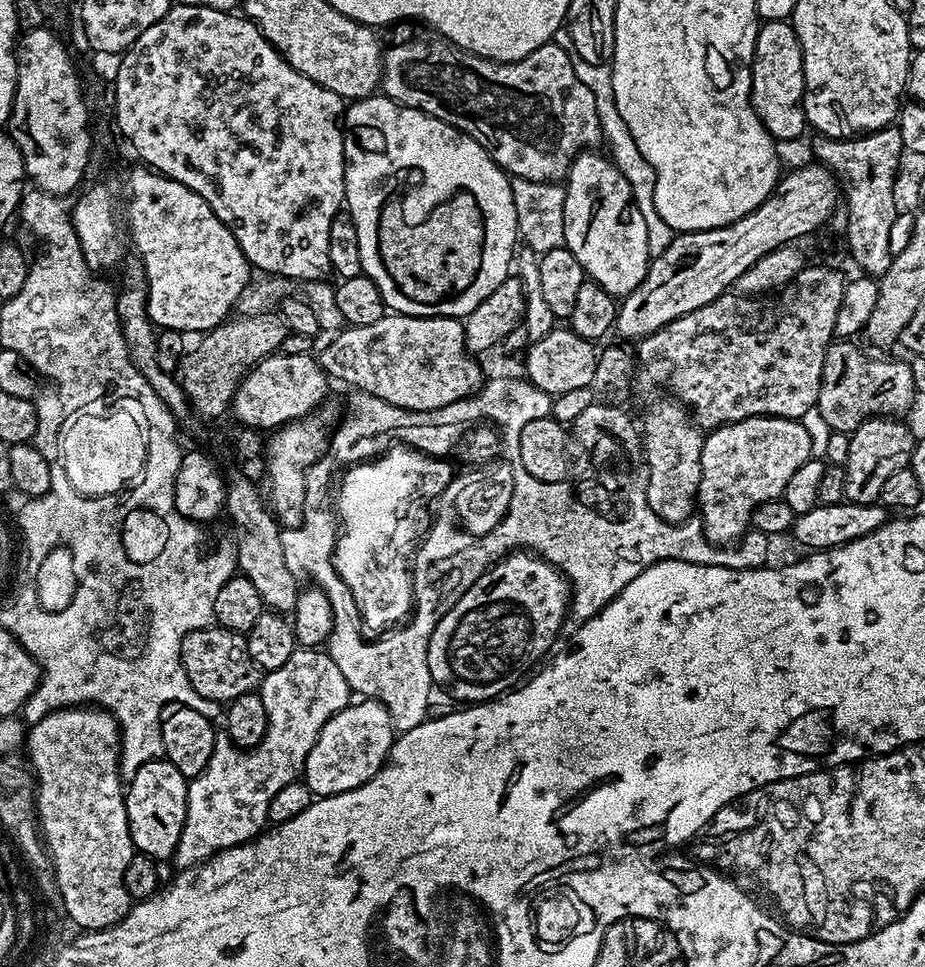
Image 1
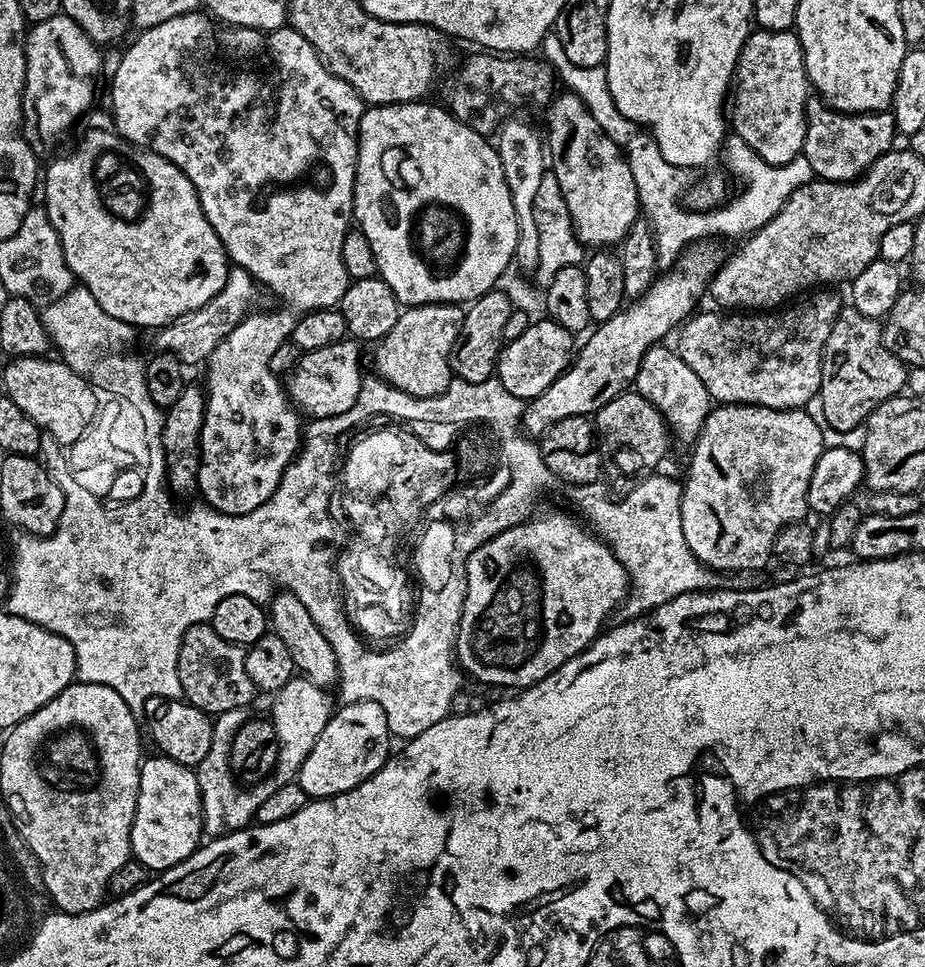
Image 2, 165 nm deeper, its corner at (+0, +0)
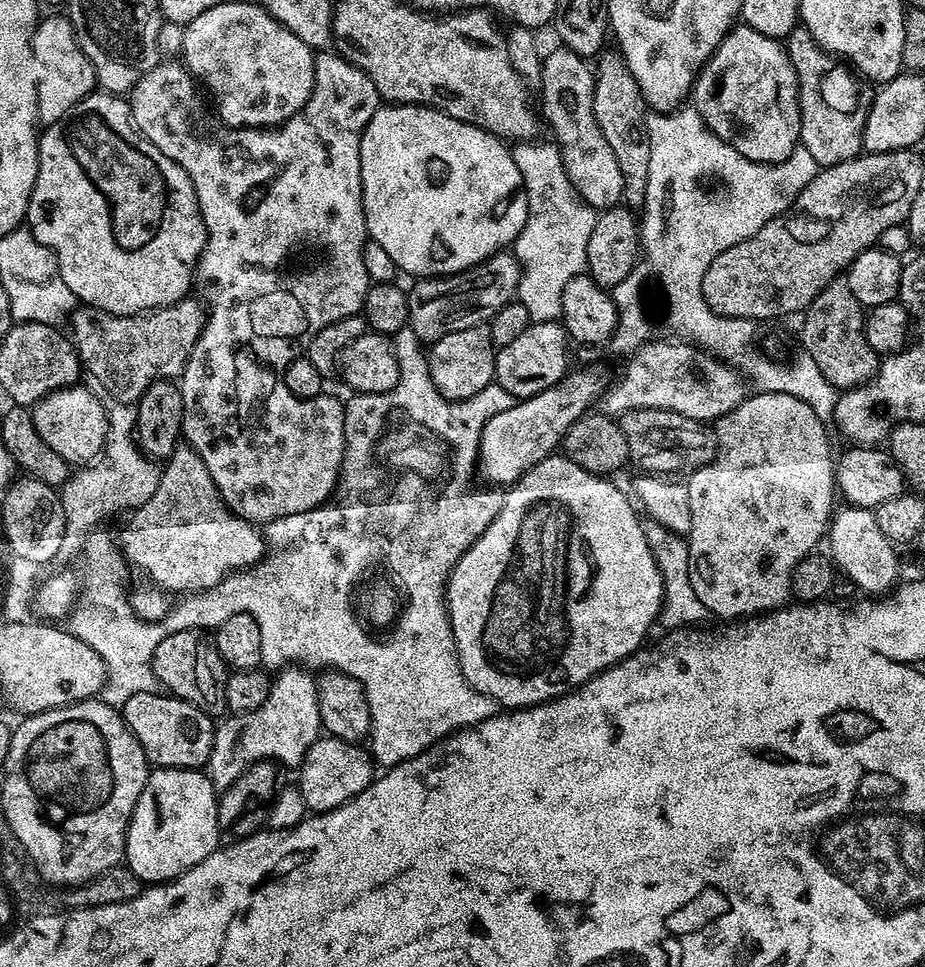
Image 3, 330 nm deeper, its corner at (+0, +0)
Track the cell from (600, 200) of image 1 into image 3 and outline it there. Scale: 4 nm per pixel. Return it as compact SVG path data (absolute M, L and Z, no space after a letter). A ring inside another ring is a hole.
M556 46L552 53L543 57L540 96L545 100L542 120L552 127L554 143L560 149L566 174L574 190L592 208L603 210L617 207L623 201L623 176L617 159L610 150L606 137L594 118L592 103L596 89L596 76L587 68L585 57L574 54L569 48Z

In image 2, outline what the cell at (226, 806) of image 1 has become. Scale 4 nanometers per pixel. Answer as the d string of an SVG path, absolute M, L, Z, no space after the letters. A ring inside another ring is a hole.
M295 676L282 690L273 695L270 719L275 726L276 740L279 742L279 758L267 780L256 785L239 785L229 766L229 752L232 746L221 738L220 727L213 723L210 754L206 754L206 758L202 758L202 762L194 769L200 787L204 831L209 837L225 836L226 833L247 827L255 819L263 799L274 794L279 785L289 784L299 775L302 762L314 748L334 710L328 694L325 689L304 677Z

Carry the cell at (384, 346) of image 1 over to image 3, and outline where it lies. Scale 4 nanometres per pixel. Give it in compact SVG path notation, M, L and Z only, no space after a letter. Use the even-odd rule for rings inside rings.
M511 251L496 252L466 272L454 276L437 274L415 281L408 293L408 326L421 342L431 342L454 330L487 324L502 306L513 303L520 291L520 263Z

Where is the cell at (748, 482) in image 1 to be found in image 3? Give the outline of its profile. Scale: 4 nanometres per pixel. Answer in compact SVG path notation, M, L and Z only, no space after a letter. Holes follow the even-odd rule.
M756 392L749 395L743 403L734 410L715 421L714 433L716 440L716 453L708 463L701 463L700 469L686 480L690 494L690 530L687 534L688 561L690 562L690 586L694 586L694 594L698 594L698 602L706 606L706 610L713 617L721 616L724 622L739 622L765 612L775 612L785 607L792 596L792 571L802 558L817 551L820 539L825 539L829 531L829 523L834 515L832 499L837 499L836 469L834 455L828 445L828 429L826 424L814 414L810 406L784 393Z

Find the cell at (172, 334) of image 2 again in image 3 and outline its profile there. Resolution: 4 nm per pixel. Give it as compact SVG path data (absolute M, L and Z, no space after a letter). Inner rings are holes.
M185 298L169 308L157 308L139 316L111 316L99 308L80 306L71 313L71 339L83 371L88 372L120 404L135 405L144 391L156 380L175 381L184 373L186 362L204 329L206 308L199 299Z

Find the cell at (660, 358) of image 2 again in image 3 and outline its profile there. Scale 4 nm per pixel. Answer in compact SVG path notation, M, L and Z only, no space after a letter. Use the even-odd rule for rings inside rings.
M605 51L598 60L601 68L600 72L598 68L596 76L592 109L594 118L606 137L614 158L617 159L618 168L622 171L623 203L633 210L640 210L644 207L650 170L650 140L646 138L646 122L644 121L646 105L630 70L624 65L623 56L619 51L611 51Z

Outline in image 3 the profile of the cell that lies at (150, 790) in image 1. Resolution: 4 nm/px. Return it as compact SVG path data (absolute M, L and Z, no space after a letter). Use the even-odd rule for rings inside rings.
M156 768L149 771L146 786L128 823L128 841L124 843L126 867L145 885L155 886L175 880L186 870L198 866L198 862L205 860L222 844L217 799L218 790L203 771L190 768Z

